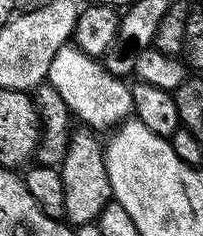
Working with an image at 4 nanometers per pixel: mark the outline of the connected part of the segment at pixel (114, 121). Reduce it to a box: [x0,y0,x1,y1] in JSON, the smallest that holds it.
[46,43,133,129]

